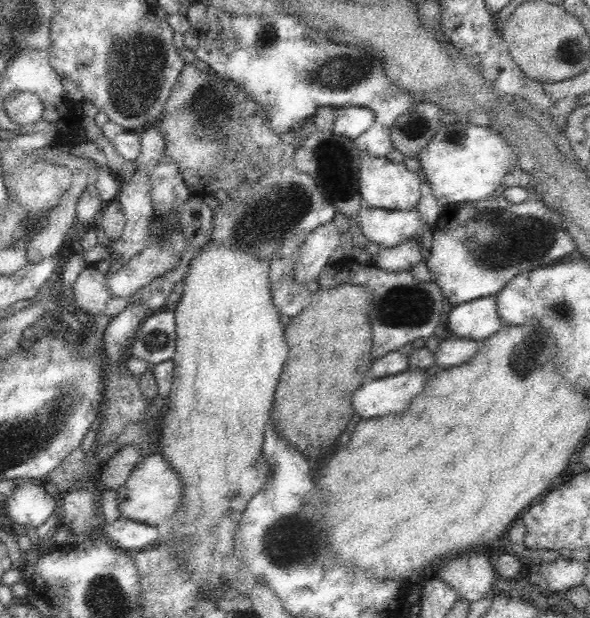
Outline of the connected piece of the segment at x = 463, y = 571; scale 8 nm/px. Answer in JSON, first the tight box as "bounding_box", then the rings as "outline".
{"bounding_box":[439,549,497,602],"outline":[[[481,549],[463,552],[457,558],[451,558],[441,570],[439,578],[451,588],[458,590],[460,598],[475,602],[484,598],[490,591],[493,578],[497,576],[489,558],[481,553]]]}

